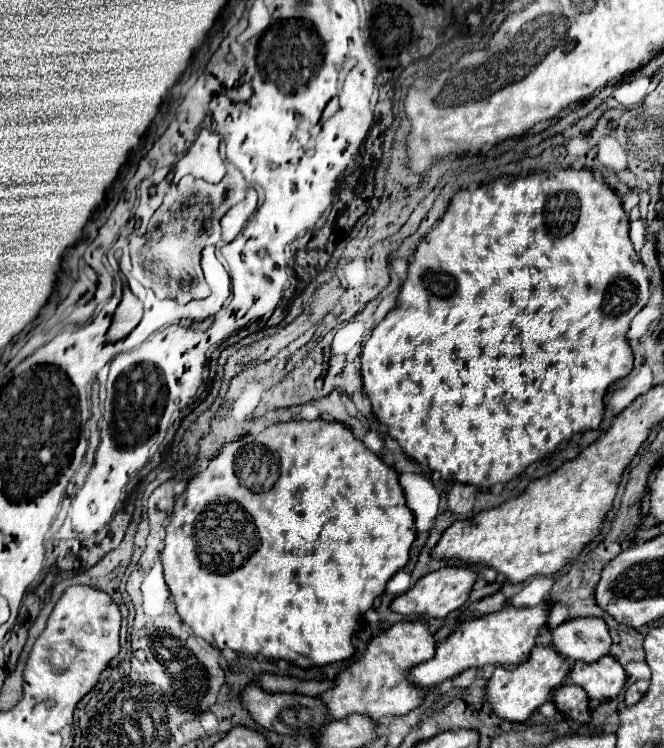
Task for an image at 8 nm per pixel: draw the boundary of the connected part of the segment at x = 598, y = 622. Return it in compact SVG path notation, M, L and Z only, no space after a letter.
M571 618L553 630L553 646L571 660L597 662L609 654L613 638L603 618Z

